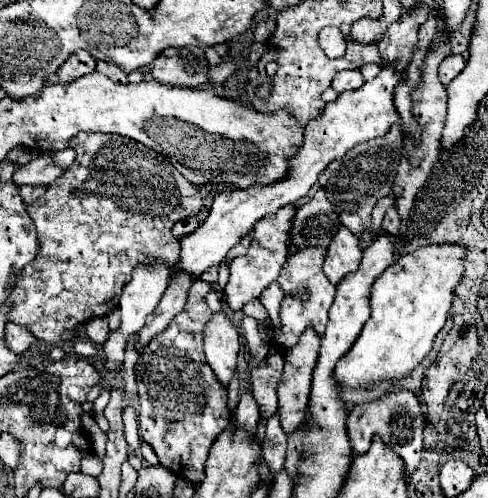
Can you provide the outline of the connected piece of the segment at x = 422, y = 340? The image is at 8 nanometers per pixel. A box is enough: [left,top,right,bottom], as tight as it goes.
[333,243,467,387]

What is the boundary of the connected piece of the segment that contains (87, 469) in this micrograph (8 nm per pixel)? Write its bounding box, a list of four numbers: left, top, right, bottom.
[81,453,101,477]

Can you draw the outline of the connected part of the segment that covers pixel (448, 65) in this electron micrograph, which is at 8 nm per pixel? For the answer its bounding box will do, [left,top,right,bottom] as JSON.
[439,55,465,85]

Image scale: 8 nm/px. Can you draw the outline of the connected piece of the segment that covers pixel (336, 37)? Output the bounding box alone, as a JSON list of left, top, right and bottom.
[319,27,345,57]

